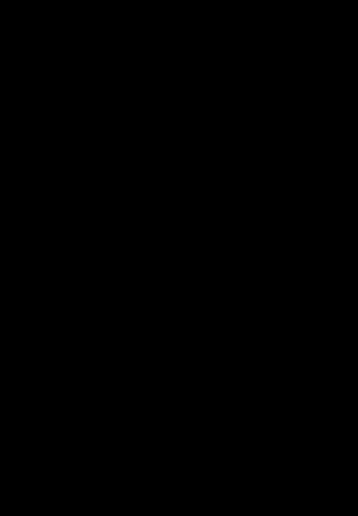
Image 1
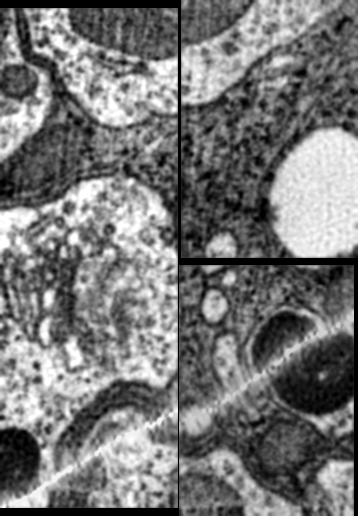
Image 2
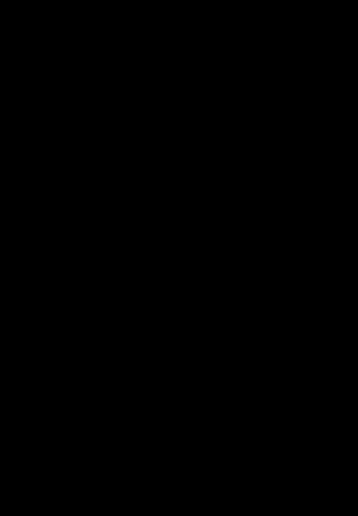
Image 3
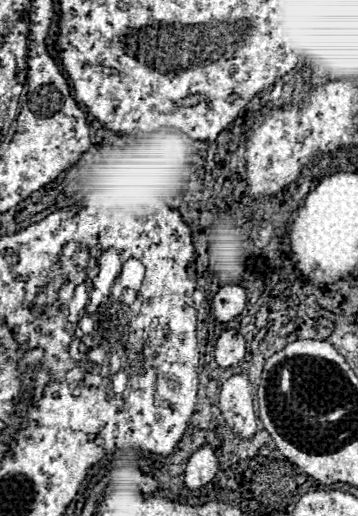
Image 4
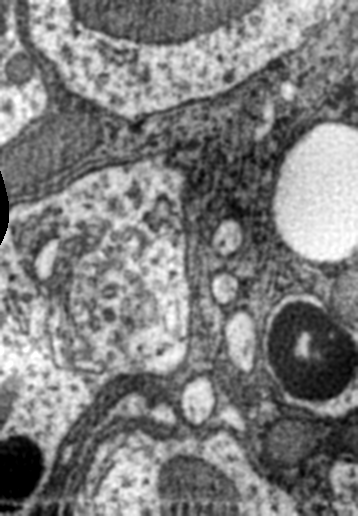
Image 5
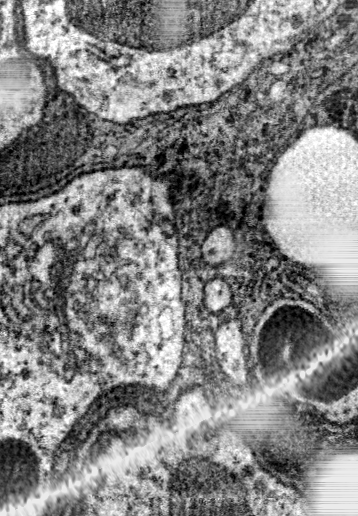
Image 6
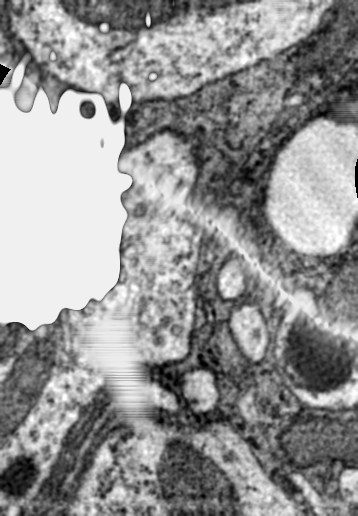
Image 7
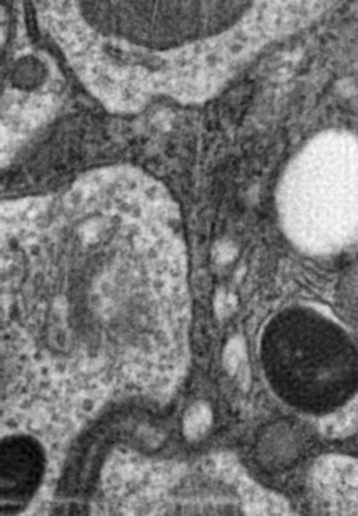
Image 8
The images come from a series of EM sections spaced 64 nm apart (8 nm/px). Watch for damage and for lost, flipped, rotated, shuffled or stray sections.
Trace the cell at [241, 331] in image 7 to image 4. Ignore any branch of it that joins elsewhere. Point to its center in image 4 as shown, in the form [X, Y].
[236, 399]

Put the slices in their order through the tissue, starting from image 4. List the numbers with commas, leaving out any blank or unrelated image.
4, 8, 2, 6, 5, 7

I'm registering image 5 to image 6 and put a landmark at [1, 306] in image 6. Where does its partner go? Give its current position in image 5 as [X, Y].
[9, 302]

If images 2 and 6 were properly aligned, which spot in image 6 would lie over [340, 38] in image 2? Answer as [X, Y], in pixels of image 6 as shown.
[336, 40]

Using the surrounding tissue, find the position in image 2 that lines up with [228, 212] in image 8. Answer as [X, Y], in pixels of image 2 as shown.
[224, 214]

